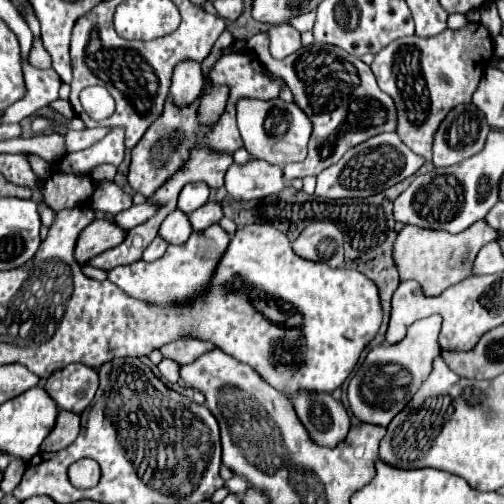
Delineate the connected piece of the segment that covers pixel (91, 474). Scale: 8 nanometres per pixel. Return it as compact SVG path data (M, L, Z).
M78 461L68 469L68 479L76 489L90 489L100 481L100 465L96 461Z

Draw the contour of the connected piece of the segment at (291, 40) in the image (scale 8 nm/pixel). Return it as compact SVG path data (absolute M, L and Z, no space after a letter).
M270 25L266 35L270 39L270 53L276 59L284 59L302 47L300 33L290 25Z

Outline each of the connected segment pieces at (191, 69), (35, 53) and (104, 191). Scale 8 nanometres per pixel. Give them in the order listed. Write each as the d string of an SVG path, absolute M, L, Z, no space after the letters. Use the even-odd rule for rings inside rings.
M180 61L174 69L170 95L174 97L176 105L188 105L196 99L200 89L204 87L204 75L202 75L202 63L200 61Z
M34 39L34 47L30 51L30 63L39 69L48 69L52 67L52 59L46 49L42 47L40 39Z
M98 183L96 193L90 197L90 205L96 211L106 211L116 215L132 207L132 197L126 195L116 183Z

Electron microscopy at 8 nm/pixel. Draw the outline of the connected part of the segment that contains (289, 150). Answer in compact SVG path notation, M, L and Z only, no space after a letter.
M240 99L236 111L238 111L238 129L244 141L244 149L252 153L256 159L282 167L306 159L308 139L312 135L312 121L296 103L286 103L282 99L276 101Z

